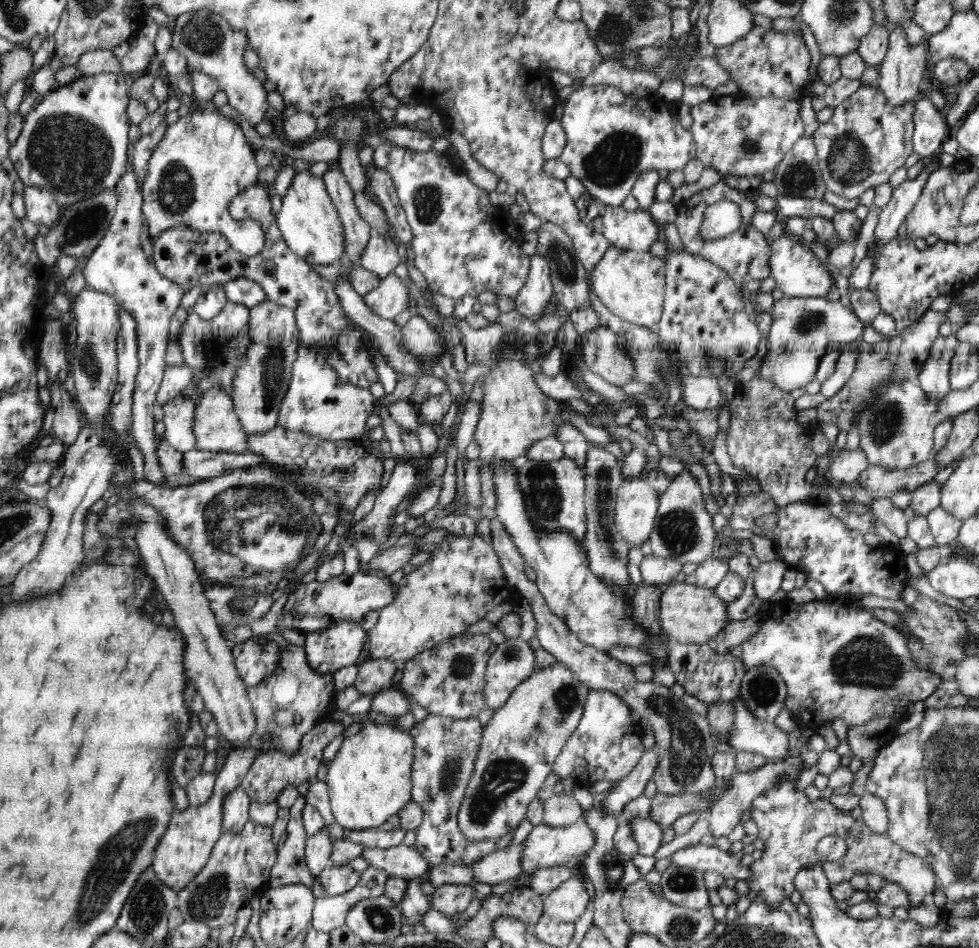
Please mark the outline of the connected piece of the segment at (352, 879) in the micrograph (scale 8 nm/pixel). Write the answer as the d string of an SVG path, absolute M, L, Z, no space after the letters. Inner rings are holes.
M348 865L329 866L314 878L312 891L316 899L336 896L352 890L360 880L360 873Z

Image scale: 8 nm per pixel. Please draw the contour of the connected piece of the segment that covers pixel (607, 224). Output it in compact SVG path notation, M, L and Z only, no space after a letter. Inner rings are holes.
M585 193L575 200L576 208L579 210L582 222L587 224L594 231L604 235L611 245L631 251L649 252L650 246L662 237L661 226L652 218L648 210L636 209L626 211L622 205L612 207L594 199L590 194Z

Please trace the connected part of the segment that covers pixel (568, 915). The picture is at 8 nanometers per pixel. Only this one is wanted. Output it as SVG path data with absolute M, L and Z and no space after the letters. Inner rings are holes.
M582 872L574 873L556 890L542 897L544 915L553 920L575 923L586 910L590 896Z

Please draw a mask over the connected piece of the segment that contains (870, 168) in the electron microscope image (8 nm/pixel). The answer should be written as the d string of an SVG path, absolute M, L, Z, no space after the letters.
M862 86L847 100L840 102L834 108L831 119L818 125L813 133L822 178L826 189L828 188L834 194L847 199L859 198L868 188L875 189L876 186L889 182L894 170L904 167L906 160L913 153L914 101L892 107L886 103L886 100L883 90L879 87Z

